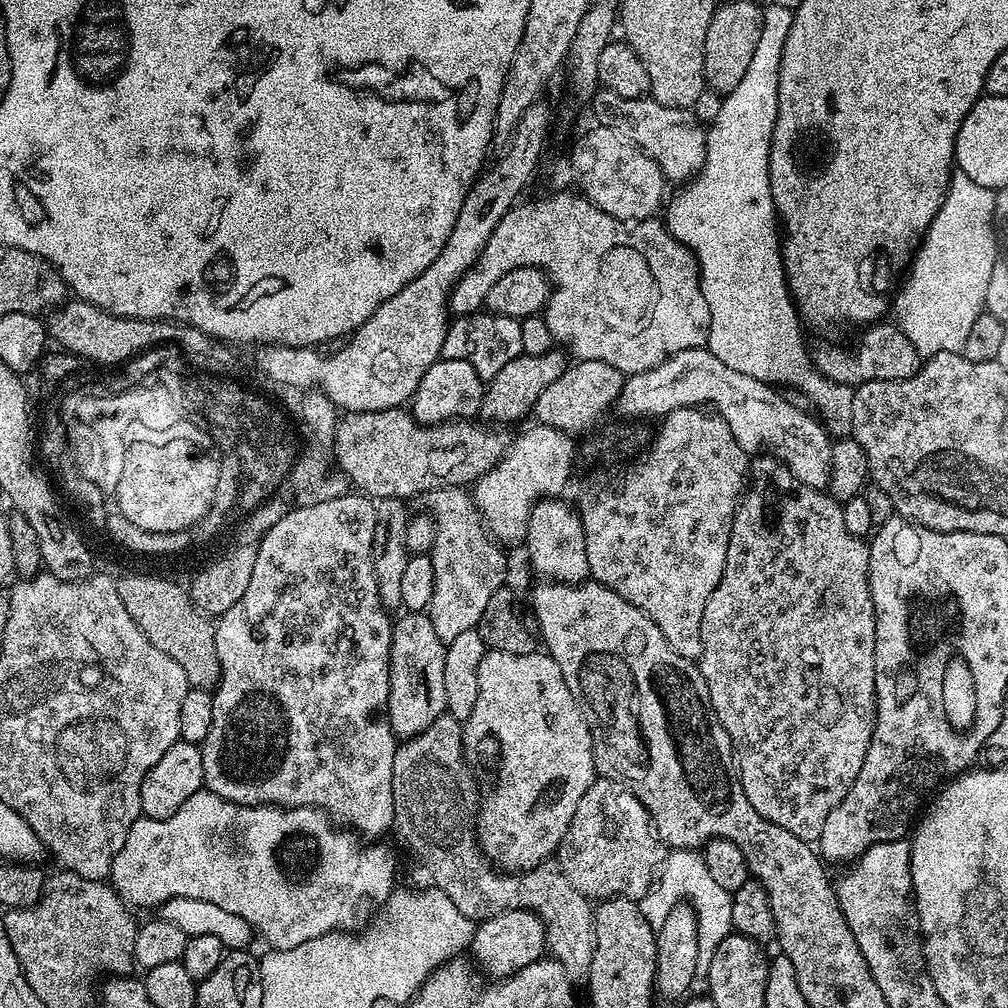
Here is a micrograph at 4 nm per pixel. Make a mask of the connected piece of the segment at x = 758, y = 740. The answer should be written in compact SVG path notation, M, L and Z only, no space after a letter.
M771 454L757 455L751 461L746 494L740 497L732 519L730 546L726 546L726 566L714 594L710 594L706 602L706 610L702 610L702 654L698 667L706 682L708 700L712 703L714 714L718 722L722 722L732 743L736 775L740 777L740 785L746 798L750 798L750 806L754 806L754 810L758 810L762 818L774 822L774 826L790 830L794 838L816 842L822 834L822 826L826 826L826 818L830 818L830 810L834 810L834 806L838 806L838 802L846 798L850 786L854 786L854 778L858 778L862 762L866 762L866 750L870 750L870 738L876 725L876 611L868 581L870 554L868 544L861 537L846 530L841 501L828 495L827 491L798 482L792 472L776 472L776 468L778 469L778 461Z

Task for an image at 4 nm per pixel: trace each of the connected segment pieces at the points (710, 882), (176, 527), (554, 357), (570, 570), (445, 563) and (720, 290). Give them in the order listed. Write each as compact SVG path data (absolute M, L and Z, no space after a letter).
M674 848L665 855L663 865L659 869L655 894L658 899L668 899L668 902L690 901L696 914L698 930L698 973L707 973L710 958L714 958L714 950L718 950L718 942L722 942L722 938L726 938L733 931L730 918L732 893L722 890L722 886L714 882L714 877L710 870L706 870L706 862L699 851L691 848Z
M171 438L164 444L140 444L137 448L129 447L124 457L122 472L115 477L116 500L120 503L118 512L146 531L184 531L195 528L192 520L208 508L212 496L212 484L216 484L216 468L208 464L208 460L192 460L188 452L184 452L184 444L175 444Z
M560 350L541 356L521 354L514 358L514 362L502 366L502 370L498 370L498 374L494 374L494 378L487 381L478 413L479 419L493 426L509 426L508 424L518 423L523 416L531 417L538 398L542 398L542 390L546 390L546 386L552 385L557 378L562 378L569 366L569 357Z
M545 497L531 508L530 521L524 539L531 566L543 579L553 583L579 584L587 581L591 572L587 561L585 528L579 513L557 497Z
M467 487L435 488L424 493L422 503L428 507L425 508L427 515L436 524L434 546L430 553L434 566L434 594L426 615L434 626L434 634L447 642L479 625L482 610L486 610L494 590L505 587L504 571L508 564L504 561L505 549L484 527Z
M774 2L769 3L764 8L762 18L762 34L758 34L758 46L754 50L754 58L750 58L750 66L746 66L746 74L742 74L742 82L734 86L732 92L727 93L720 101L718 118L714 118L706 128L706 158L700 171L683 185L680 197L668 208L668 220L666 227L671 232L672 237L684 244L696 257L696 263L700 266L700 289L706 298L706 306L710 306L710 334L708 335L707 347L714 354L714 358L719 358L730 366L730 370L739 370L742 374L750 374L750 378L758 378L762 382L773 386L785 384L785 389L796 389L804 392L811 400L811 407L821 424L828 430L828 435L833 438L844 438L851 433L852 419L854 418L854 388L851 384L836 384L829 376L824 376L816 369L813 357L810 355L810 348L804 345L804 332L799 312L796 310L796 302L792 299L792 293L788 291L788 279L784 273L784 254L782 251L782 228L778 223L774 198L770 188L770 174L768 173L768 155L770 154L770 142L772 141L772 131L774 122L778 114L778 70L782 62L782 46L786 46L786 34L790 34L792 25L793 9L786 6L778 6Z

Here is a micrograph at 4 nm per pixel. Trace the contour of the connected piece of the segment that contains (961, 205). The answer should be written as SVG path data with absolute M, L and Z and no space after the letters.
M959 170L953 171L952 178L948 181L948 192L944 196L942 206L938 210L936 217L932 219L932 223L929 224L928 231L924 233L910 261L910 267L906 272L908 277L905 278L904 285L901 286L900 293L896 296L896 304L894 300L894 312L896 308L895 323L904 331L906 338L910 338L910 342L914 342L914 346L920 352L921 357L927 358L939 352L960 352L964 347L966 338L970 335L970 326L974 326L974 322L980 317L981 312L985 311L986 286L990 286L990 274L994 274L994 266L998 263L998 256L996 256L996 243L998 243L998 240L994 235L995 215L996 192L986 186L978 186L978 182L966 178L966 174L962 174Z

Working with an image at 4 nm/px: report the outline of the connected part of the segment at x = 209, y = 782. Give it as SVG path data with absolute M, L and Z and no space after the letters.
M343 494L317 505L293 507L274 520L256 544L254 570L250 574L250 586L215 621L216 649L220 663L220 681L212 692L214 722L210 722L210 734L202 745L204 788L242 806L274 804L282 808L318 808L327 812L340 826L350 826L351 831L364 838L380 838L394 824L394 754L398 738L388 721L388 695L390 694L390 642L392 641L393 617L384 607L378 594L378 582L374 574L374 530L376 529L376 506L363 494Z

